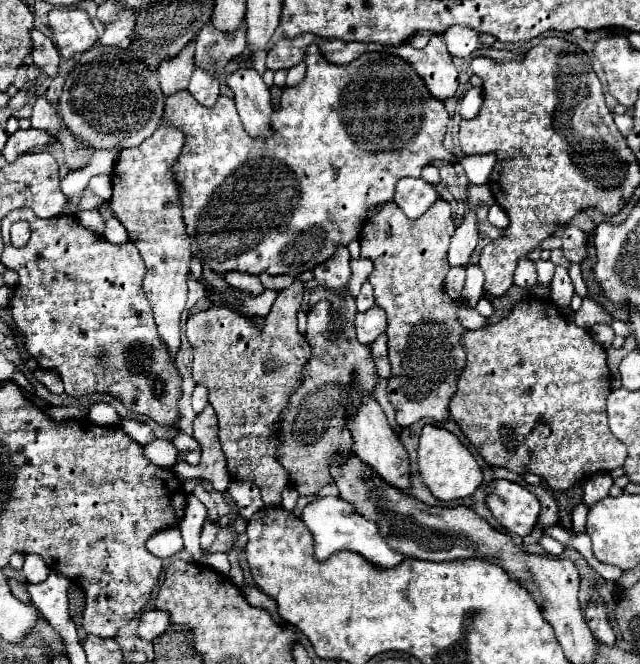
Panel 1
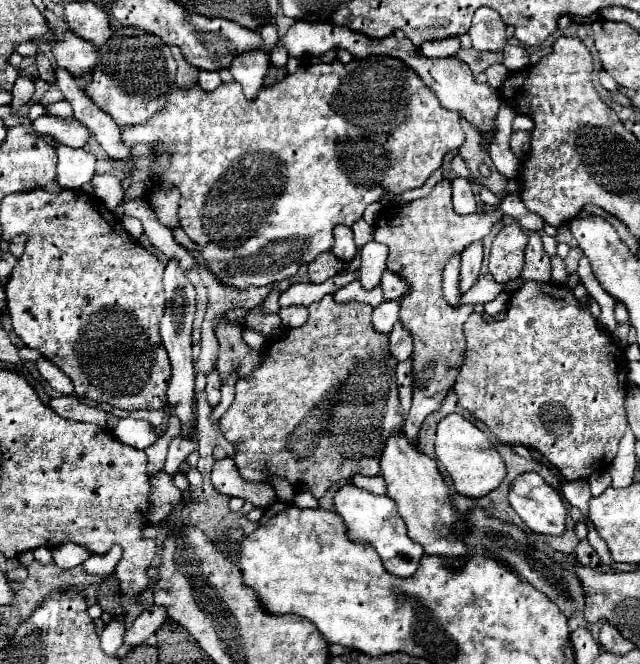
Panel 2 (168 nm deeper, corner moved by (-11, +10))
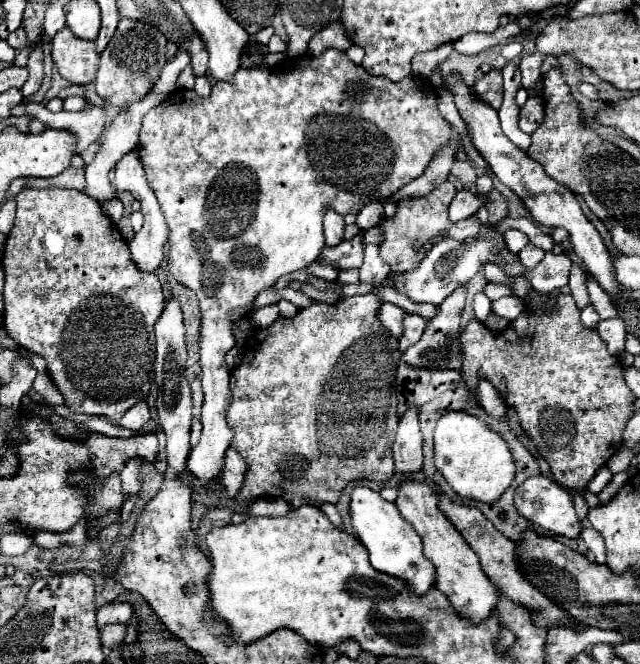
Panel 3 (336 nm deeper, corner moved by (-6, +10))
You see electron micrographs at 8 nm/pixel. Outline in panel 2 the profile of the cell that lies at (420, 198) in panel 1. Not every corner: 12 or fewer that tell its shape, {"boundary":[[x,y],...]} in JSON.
{"boundary":[[466,178],[452,182],[452,204],[460,216],[476,210],[476,198]]}

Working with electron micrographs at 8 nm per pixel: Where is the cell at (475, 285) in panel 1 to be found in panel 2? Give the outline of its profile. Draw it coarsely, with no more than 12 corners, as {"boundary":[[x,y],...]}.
{"boundary":[[490,274],[468,290],[464,304],[486,304],[494,300],[502,286]]}

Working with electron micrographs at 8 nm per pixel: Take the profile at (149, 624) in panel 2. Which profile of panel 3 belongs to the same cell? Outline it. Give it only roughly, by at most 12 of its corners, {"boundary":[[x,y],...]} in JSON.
{"boundary":[[127,624],[105,626],[101,644],[119,648],[125,644]]}

